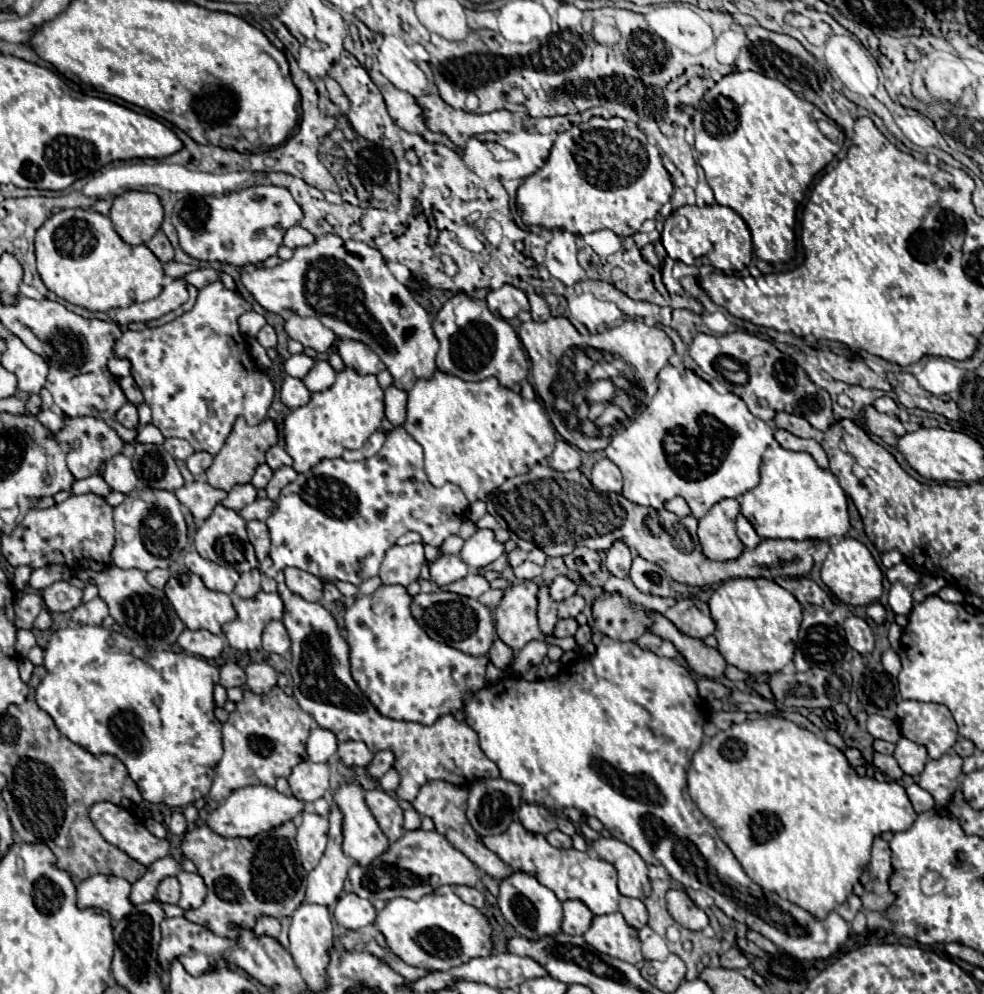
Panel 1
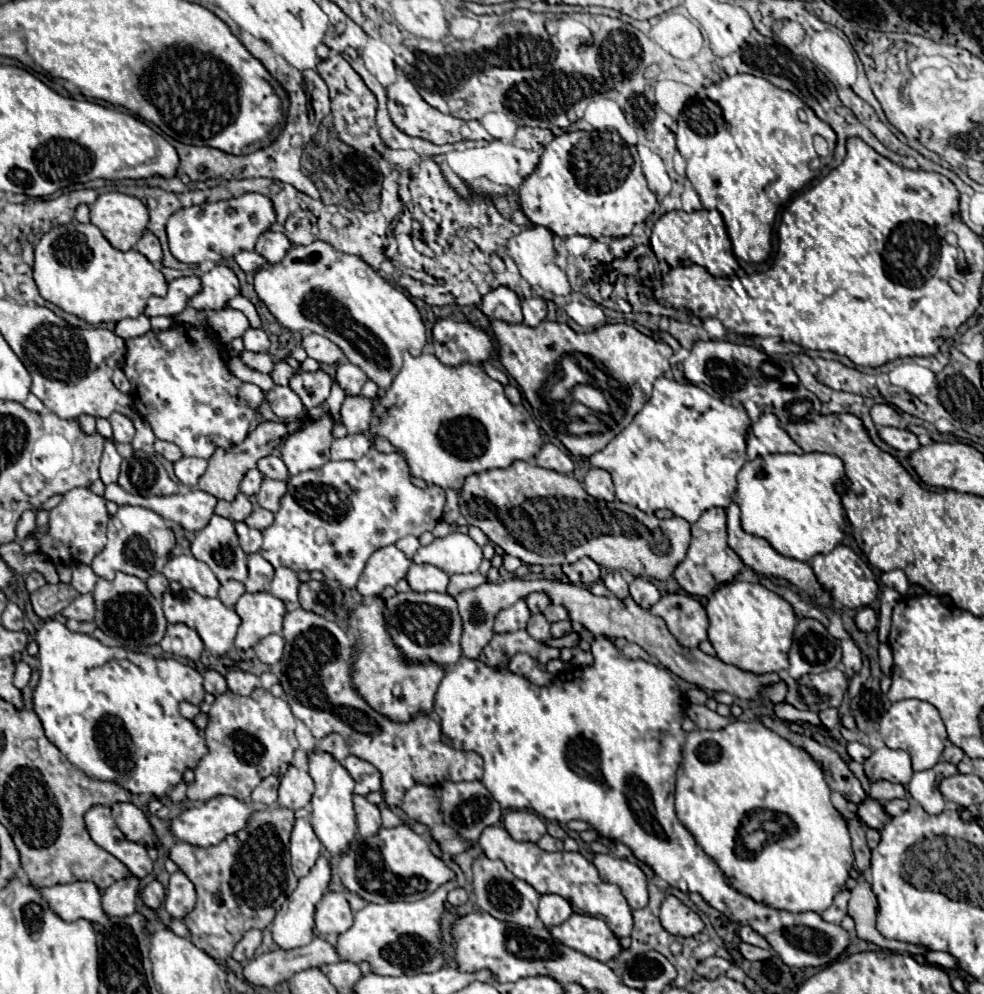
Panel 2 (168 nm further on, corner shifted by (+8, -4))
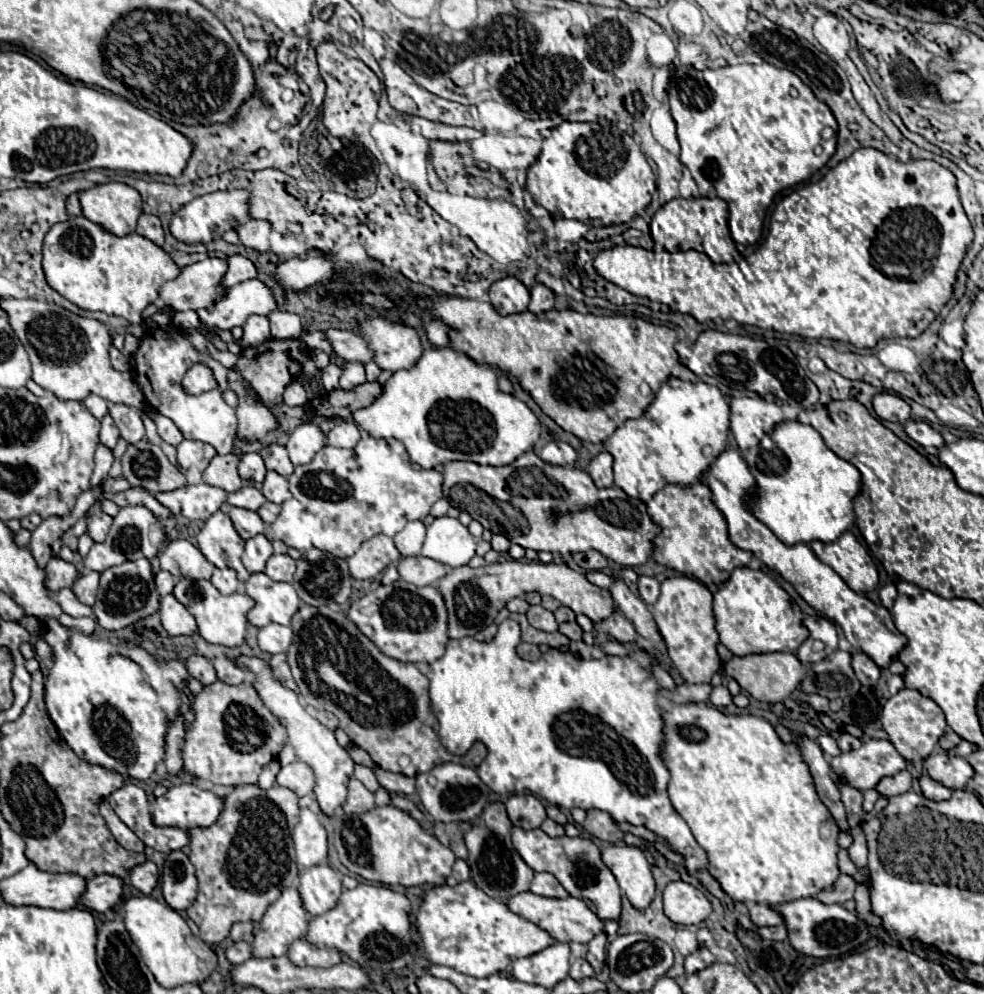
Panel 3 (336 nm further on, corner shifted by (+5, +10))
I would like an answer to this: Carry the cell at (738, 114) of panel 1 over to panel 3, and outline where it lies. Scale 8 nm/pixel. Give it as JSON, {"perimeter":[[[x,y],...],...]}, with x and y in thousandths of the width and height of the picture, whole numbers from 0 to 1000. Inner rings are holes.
{"perimeter":[[[755,64],[755,66],[737,66],[737,68],[729,68],[729,70],[698,70],[698,68],[688,68],[686,70],[686,76],[682,80],[682,93],[680,93],[680,103],[682,103],[682,115],[684,115],[684,121],[688,123],[688,137],[690,137],[690,145],[692,145],[692,157],[690,161],[700,169],[704,181],[708,183],[710,187],[710,193],[712,197],[729,197],[729,199],[735,199],[739,205],[741,205],[741,229],[743,229],[743,237],[747,243],[751,245],[769,245],[773,235],[775,235],[775,221],[777,221],[777,215],[779,215],[779,209],[782,205],[786,203],[788,195],[802,189],[802,187],[808,187],[816,181],[820,181],[822,177],[826,177],[832,169],[838,167],[838,163],[842,161],[842,149],[838,149],[838,145],[834,143],[834,131],[836,129],[847,129],[851,131],[851,121],[847,119],[845,111],[840,109],[840,105],[836,105],[834,101],[828,99],[828,95],[824,93],[822,87],[818,87],[814,82],[812,76],[808,76],[804,70],[794,70],[794,68],[788,68],[784,64]],[[804,89],[810,89],[812,91],[812,97],[806,99],[802,95]],[[834,145],[836,147],[836,155],[828,155],[828,147]]]}

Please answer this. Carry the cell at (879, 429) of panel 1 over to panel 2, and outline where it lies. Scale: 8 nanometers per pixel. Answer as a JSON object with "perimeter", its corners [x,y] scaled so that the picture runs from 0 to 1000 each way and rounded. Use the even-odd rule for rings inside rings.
{"perimeter":[[[894,431],[894,441],[907,449],[909,453],[915,453],[915,455],[921,455],[921,457],[927,457],[929,453],[935,451],[935,445],[933,441],[925,435],[925,433],[913,433],[913,431]]]}

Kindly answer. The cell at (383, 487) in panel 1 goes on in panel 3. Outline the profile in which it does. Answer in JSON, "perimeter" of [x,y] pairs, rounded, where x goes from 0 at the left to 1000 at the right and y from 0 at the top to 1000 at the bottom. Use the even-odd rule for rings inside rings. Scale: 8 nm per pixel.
{"perimeter":[[[369,437],[365,447],[357,453],[330,449],[322,455],[322,459],[314,467],[300,469],[300,475],[294,479],[294,495],[298,497],[286,509],[284,521],[273,527],[273,535],[269,539],[277,543],[290,545],[294,551],[302,551],[304,555],[312,555],[316,551],[340,557],[342,561],[355,561],[361,553],[381,537],[401,539],[416,523],[430,523],[438,509],[450,501],[450,477],[444,473],[420,473],[412,449],[401,443],[379,441]]]}

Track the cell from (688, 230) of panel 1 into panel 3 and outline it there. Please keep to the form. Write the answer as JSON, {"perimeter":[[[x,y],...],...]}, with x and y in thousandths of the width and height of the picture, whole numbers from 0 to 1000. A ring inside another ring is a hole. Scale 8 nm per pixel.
{"perimeter":[[[686,199],[666,213],[660,225],[661,234],[666,245],[673,246],[679,254],[704,249],[716,254],[729,266],[743,266],[749,264],[751,254],[743,239],[739,219],[739,203],[733,199]]]}

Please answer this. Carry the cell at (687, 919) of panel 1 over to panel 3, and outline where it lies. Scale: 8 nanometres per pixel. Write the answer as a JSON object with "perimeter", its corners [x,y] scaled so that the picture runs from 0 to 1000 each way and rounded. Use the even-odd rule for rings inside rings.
{"perimeter":[[[682,887],[674,895],[676,922],[686,930],[710,930],[721,922],[721,905],[698,887]]]}

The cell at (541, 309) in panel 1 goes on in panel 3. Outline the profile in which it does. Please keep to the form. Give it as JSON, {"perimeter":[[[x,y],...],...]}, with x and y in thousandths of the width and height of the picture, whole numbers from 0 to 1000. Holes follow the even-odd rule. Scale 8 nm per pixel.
{"perimeter":[[[546,286],[540,290],[540,304],[538,304],[538,314],[548,316],[548,314],[556,314],[562,310],[562,292],[558,292],[554,286]]]}

